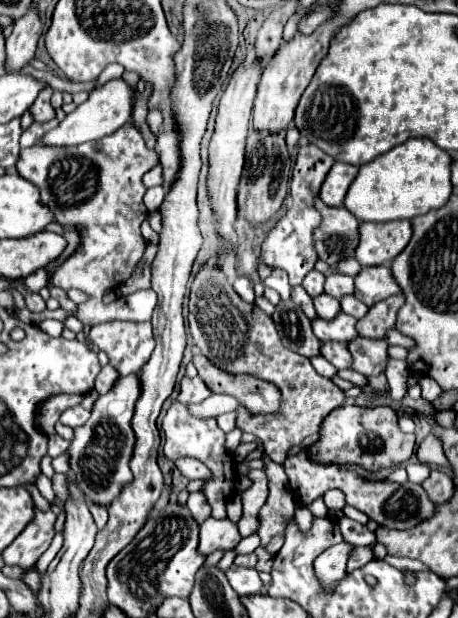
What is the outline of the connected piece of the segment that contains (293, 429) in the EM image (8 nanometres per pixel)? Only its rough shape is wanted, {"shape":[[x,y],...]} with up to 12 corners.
{"shape":[[212,259],[192,281],[194,343],[216,367],[280,387],[278,415],[236,423],[266,457],[318,433],[344,393],[284,347]]}

